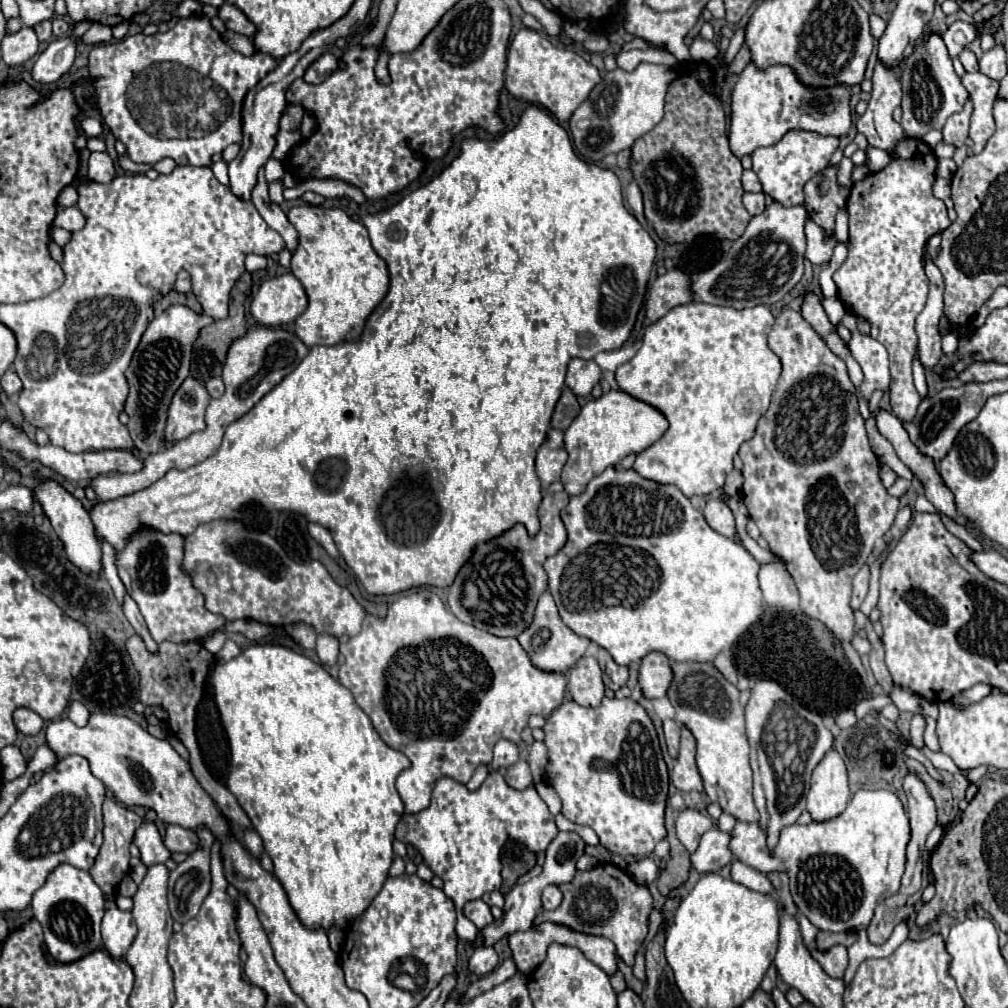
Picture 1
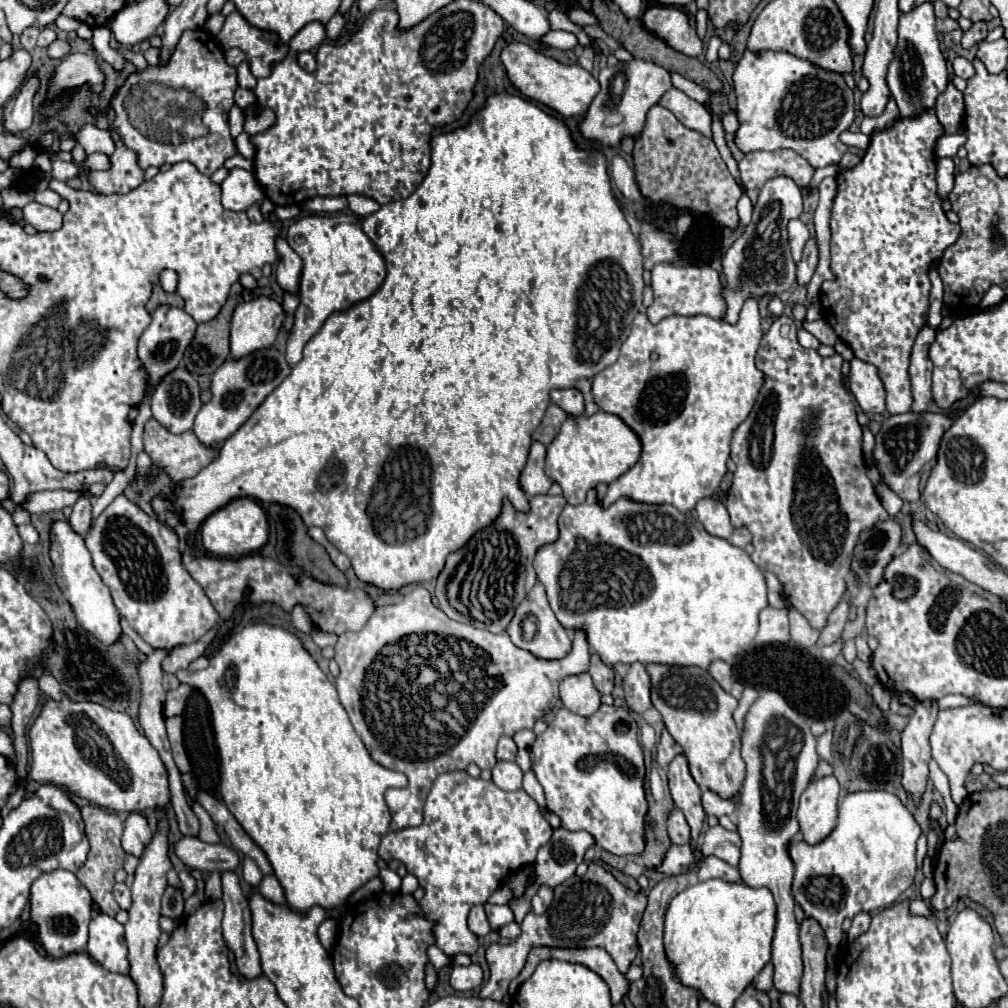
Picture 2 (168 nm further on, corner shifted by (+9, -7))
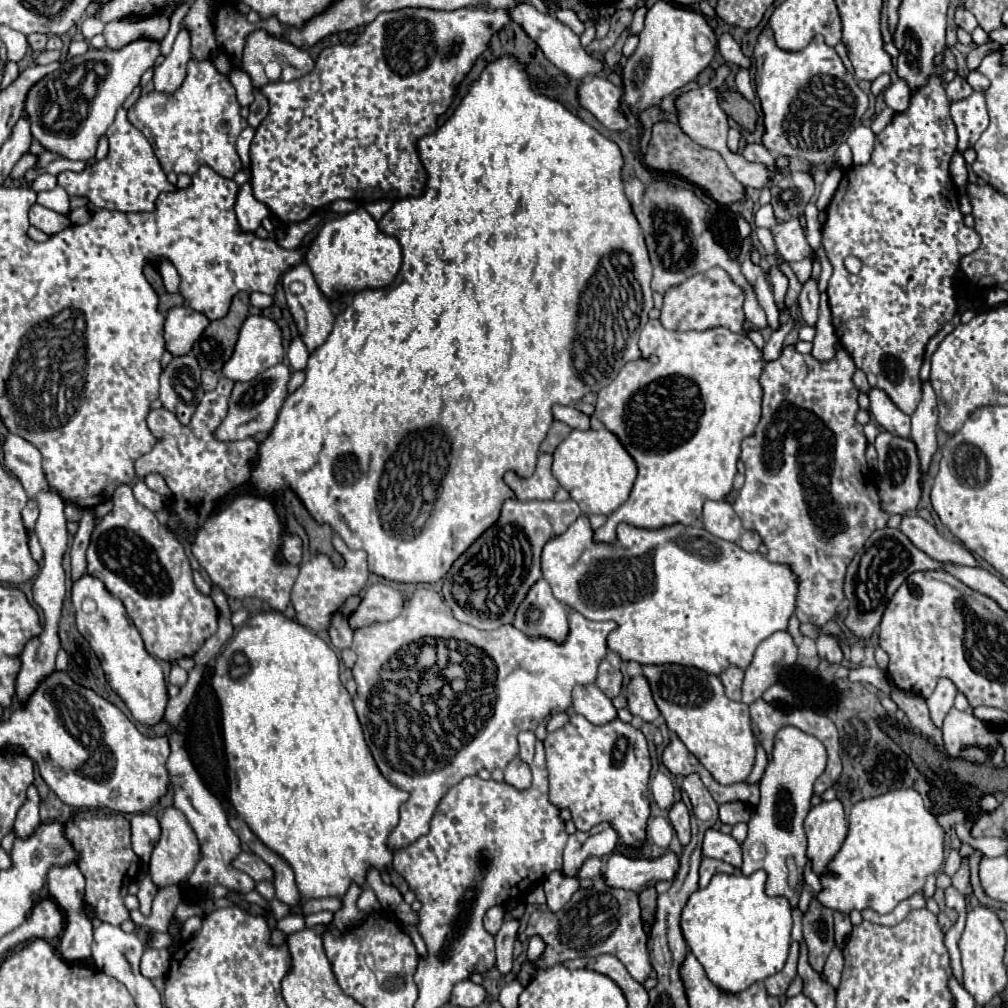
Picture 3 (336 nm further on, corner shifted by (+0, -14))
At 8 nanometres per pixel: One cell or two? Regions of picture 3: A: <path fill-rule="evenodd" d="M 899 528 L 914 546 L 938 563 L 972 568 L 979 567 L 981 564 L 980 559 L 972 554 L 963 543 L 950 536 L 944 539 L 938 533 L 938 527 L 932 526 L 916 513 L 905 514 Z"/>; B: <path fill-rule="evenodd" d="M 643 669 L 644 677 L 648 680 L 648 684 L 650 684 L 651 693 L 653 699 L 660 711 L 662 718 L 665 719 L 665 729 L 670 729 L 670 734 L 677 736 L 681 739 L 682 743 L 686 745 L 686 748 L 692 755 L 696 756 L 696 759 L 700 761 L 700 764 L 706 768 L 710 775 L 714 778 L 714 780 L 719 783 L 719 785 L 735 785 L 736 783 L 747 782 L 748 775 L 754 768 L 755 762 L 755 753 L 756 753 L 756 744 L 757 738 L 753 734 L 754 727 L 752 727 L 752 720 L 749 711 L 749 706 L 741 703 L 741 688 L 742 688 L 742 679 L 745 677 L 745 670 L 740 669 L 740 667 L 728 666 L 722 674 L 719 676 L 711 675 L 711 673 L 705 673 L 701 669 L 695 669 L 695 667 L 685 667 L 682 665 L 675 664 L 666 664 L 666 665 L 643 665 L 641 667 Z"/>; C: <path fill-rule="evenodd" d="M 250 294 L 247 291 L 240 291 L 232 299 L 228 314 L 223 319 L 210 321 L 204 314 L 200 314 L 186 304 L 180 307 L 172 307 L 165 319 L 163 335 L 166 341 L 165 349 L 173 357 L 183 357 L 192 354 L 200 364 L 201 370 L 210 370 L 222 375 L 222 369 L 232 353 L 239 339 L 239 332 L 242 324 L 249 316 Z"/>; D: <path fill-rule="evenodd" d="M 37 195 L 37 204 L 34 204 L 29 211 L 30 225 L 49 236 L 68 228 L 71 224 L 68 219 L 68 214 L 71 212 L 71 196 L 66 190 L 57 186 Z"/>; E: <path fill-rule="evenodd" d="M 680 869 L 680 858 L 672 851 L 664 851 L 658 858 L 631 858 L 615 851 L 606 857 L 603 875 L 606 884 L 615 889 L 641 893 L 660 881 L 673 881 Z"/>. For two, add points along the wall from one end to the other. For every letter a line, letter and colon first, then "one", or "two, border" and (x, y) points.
A: one
B: two, border (719, 676), (724, 693), (732, 700), (740, 702)
C: two, border (210, 321), (193, 343), (191, 353)
D: two, border (37, 204), (42, 204), (51, 210), (67, 216)
E: one

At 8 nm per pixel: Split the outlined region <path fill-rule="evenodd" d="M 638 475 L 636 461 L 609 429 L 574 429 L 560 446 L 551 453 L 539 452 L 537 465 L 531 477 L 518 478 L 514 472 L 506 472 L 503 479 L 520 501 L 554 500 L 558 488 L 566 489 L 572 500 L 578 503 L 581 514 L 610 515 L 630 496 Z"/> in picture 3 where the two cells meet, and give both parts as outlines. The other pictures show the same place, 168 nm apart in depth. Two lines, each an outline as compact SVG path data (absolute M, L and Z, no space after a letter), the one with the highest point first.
M574 429L553 451L551 472L562 488L578 503L581 514L610 515L630 496L638 475L636 461L609 429Z
M539 452L537 465L531 477L518 478L514 472L506 472L503 479L520 501L554 500L560 483L553 477L553 454Z

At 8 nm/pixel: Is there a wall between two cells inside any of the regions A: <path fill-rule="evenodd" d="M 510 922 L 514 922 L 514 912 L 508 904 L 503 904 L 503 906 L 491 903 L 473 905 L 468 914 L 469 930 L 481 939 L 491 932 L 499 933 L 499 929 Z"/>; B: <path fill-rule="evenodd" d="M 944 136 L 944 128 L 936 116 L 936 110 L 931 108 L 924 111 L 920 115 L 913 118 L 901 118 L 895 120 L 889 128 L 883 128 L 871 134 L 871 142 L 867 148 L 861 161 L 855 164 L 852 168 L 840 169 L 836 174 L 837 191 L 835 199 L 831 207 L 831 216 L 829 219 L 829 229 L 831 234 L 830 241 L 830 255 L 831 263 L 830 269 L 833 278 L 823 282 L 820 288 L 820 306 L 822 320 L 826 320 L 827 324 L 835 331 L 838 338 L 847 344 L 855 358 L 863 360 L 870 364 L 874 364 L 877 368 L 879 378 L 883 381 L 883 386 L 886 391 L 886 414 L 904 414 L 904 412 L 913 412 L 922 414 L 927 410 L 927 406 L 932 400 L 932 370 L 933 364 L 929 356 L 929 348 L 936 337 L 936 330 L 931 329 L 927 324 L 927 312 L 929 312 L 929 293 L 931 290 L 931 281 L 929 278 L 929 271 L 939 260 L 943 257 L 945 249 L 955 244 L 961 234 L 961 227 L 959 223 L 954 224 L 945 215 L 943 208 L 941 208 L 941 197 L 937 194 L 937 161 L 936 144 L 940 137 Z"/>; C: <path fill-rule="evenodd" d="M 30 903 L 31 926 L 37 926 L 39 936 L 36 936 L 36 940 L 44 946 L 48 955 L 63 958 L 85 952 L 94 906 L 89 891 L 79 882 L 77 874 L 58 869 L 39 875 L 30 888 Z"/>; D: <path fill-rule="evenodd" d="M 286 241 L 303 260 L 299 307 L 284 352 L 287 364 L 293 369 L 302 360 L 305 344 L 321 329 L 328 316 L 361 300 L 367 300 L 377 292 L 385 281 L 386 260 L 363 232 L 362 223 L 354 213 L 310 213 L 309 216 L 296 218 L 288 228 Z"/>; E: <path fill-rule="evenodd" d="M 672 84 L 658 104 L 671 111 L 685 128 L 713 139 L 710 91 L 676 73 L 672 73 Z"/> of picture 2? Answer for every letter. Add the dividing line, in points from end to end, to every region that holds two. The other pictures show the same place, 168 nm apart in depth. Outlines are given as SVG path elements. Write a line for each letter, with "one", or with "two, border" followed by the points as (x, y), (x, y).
A: two, border (484, 903), (484, 911), (492, 931)
B: two, border (926, 322), (914, 339), (907, 368), (912, 398), (911, 410)
C: one
D: one
E: two, border (673, 87), (684, 91), (710, 110)

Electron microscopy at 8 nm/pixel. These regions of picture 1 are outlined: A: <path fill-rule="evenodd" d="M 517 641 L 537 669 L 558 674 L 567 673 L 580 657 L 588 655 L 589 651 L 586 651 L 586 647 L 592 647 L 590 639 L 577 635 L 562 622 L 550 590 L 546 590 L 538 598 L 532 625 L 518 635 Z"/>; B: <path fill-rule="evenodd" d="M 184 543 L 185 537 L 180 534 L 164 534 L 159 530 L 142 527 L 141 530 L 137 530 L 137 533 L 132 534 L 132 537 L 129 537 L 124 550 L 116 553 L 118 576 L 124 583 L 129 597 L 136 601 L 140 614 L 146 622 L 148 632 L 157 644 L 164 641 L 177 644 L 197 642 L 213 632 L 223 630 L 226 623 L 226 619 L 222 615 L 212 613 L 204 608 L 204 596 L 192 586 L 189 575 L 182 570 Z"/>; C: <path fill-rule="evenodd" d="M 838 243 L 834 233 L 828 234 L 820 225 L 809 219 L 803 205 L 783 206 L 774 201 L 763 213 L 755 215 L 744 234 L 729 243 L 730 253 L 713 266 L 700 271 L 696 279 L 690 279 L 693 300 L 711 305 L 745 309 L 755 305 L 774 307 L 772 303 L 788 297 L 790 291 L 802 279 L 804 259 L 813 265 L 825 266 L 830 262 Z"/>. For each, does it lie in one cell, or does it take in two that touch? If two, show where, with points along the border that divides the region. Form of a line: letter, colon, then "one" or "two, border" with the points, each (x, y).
A: one
B: one
C: two, border (808, 217), (804, 221), (803, 228), (806, 241), (805, 258)

